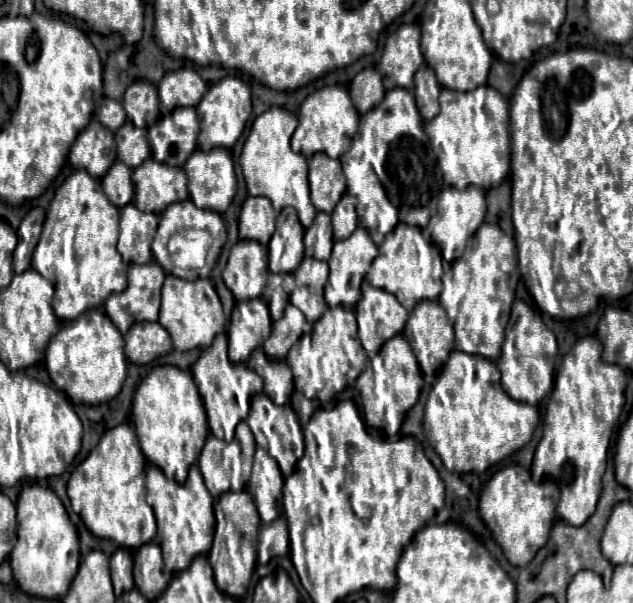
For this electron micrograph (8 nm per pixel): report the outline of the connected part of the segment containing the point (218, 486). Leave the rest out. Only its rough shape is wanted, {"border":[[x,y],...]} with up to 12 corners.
{"border":[[206,439],[198,467],[214,499],[232,491],[232,462],[222,464],[224,441]]}

